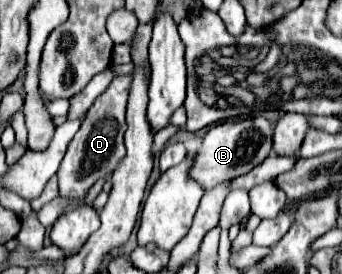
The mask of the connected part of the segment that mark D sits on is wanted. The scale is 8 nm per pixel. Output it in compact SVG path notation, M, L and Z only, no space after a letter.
M116 77L110 87L94 101L94 105L88 109L86 119L82 121L82 127L74 135L74 139L68 145L68 151L62 159L62 165L58 169L58 183L60 183L60 195L66 197L84 197L86 191L102 179L106 173L116 171L118 163L126 155L124 147L124 133L126 133L126 101L128 101L128 89L130 83L126 83L124 77Z

